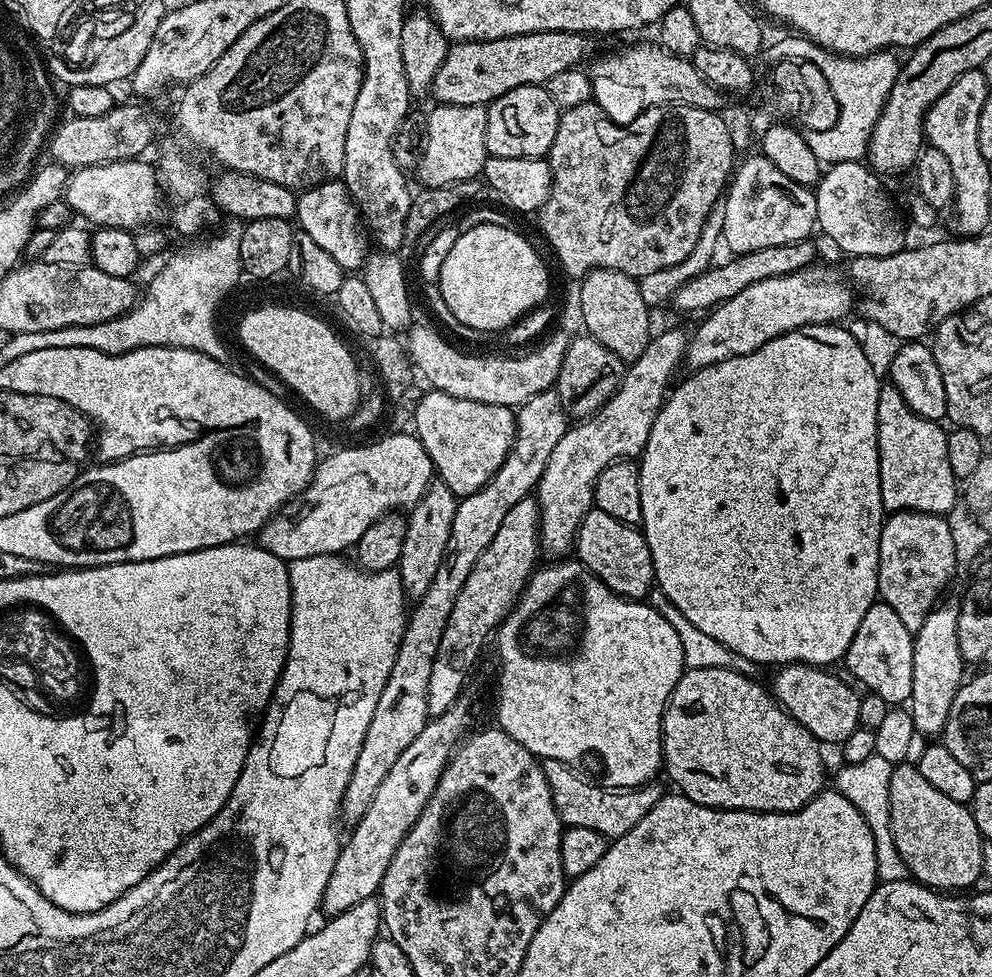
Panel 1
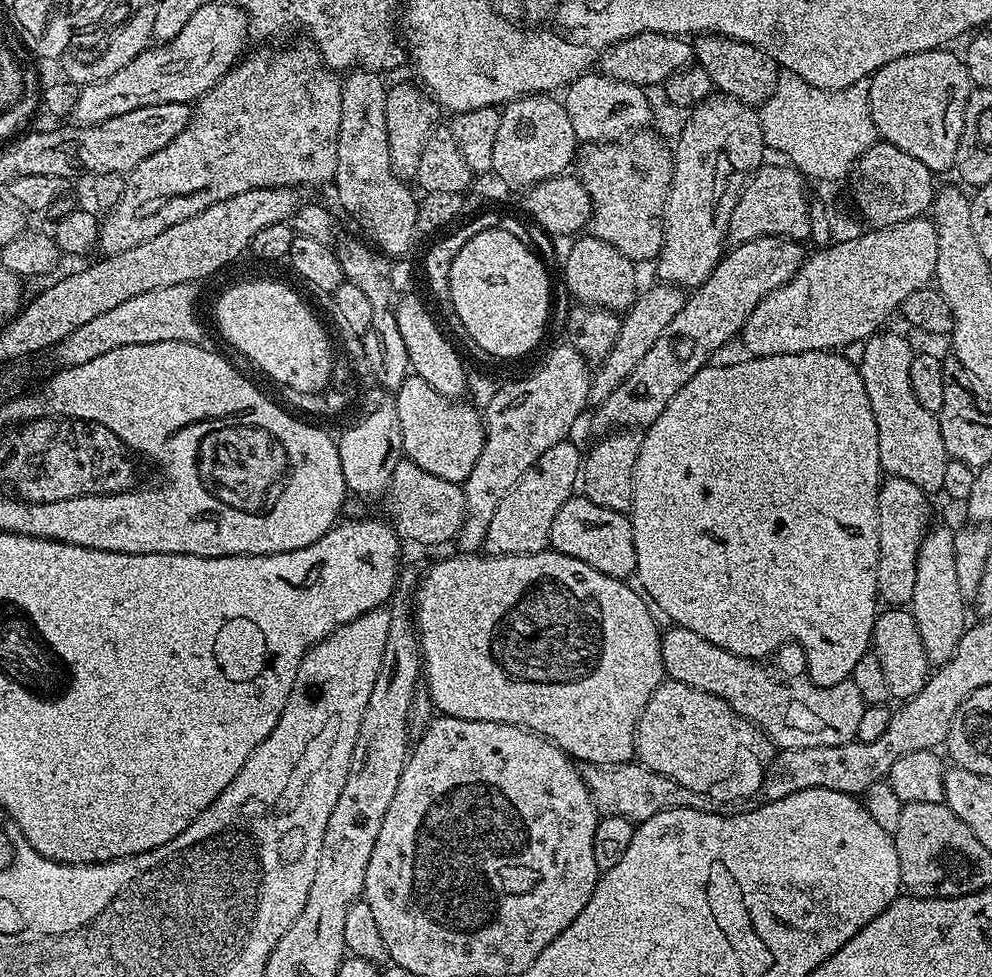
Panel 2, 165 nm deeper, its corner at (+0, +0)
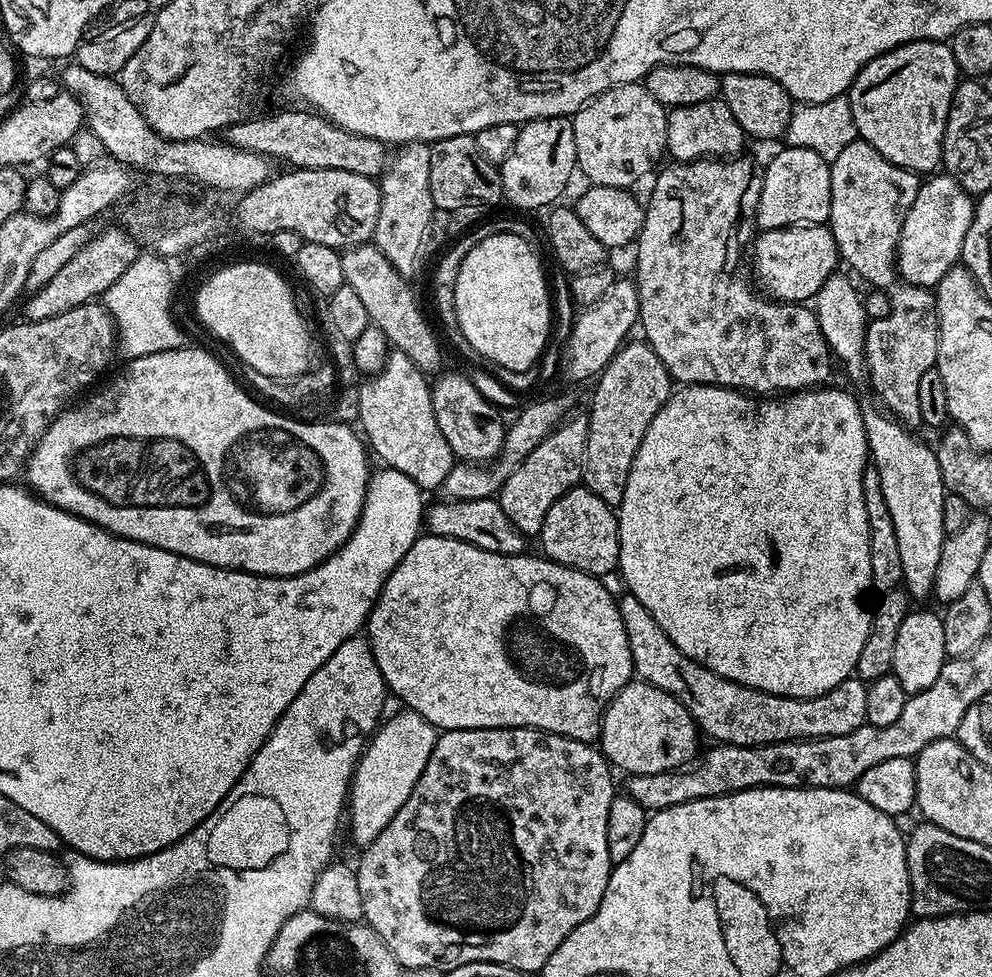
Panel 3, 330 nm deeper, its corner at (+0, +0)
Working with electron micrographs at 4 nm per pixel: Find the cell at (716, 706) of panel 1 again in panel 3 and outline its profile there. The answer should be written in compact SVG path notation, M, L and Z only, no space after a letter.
M639 678L633 679L608 701L604 714L600 718L598 747L613 769L621 768L628 776L662 774L675 768L683 768L685 764L697 759L696 747L699 746L700 740L702 741L702 733L690 710L686 710L686 706L682 706L678 698L666 694L666 690L658 690Z

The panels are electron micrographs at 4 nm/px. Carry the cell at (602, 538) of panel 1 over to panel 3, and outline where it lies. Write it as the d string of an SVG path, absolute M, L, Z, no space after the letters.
M571 488L546 514L538 541L544 549L543 555L549 560L564 564L567 568L577 568L589 572L597 578L607 577L607 572L615 573L620 563L620 522L613 505L602 502L598 494L589 488Z

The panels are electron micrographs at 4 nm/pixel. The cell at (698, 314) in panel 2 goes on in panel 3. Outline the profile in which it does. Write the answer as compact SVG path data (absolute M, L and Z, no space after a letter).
M801 224L795 228L761 231L755 237L754 248L755 244L759 287L774 300L811 301L826 278L830 278L830 274L838 268L838 253L832 230L823 224Z

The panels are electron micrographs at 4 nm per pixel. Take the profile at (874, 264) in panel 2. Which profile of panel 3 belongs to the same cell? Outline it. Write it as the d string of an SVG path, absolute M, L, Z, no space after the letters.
M932 174L921 183L900 231L898 272L907 283L932 290L951 268L957 267L973 207L973 197L952 176Z

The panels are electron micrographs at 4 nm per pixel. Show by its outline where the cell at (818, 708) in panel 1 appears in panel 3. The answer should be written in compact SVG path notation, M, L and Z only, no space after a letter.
M630 594L619 597L620 613L622 614L622 626L626 626L626 638L630 642L630 654L632 655L632 671L645 684L652 684L658 690L666 690L690 714L696 719L696 725L705 737L713 736L713 741L720 744L741 744L753 748L755 744L780 744L784 740L820 740L824 736L845 736L854 730L858 730L866 723L866 684L859 678L843 680L834 690L830 690L821 696L815 696L809 700L799 700L793 696L775 696L762 690L754 690L750 686L742 686L733 680L722 678L714 674L705 664L694 662L666 638L666 630L654 622L650 610L638 602Z

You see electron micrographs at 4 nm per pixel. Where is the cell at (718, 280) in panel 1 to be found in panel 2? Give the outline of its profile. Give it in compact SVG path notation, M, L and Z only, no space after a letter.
M656 282L653 285L653 288L648 288L645 292L643 289L627 312L623 313L620 329L614 344L610 347L608 357L591 373L592 385L588 391L588 398L593 405L599 406L603 400L610 398L610 394L614 394L614 390L618 390L618 386L622 386L622 382L626 382L626 378L630 378L630 374L634 374L634 366L638 366L638 362L642 362L642 358L646 358L650 346L654 346L654 342L658 342L662 330L666 330L666 326L673 320L674 314L678 314L678 310L682 310L686 299L685 289L663 282Z

